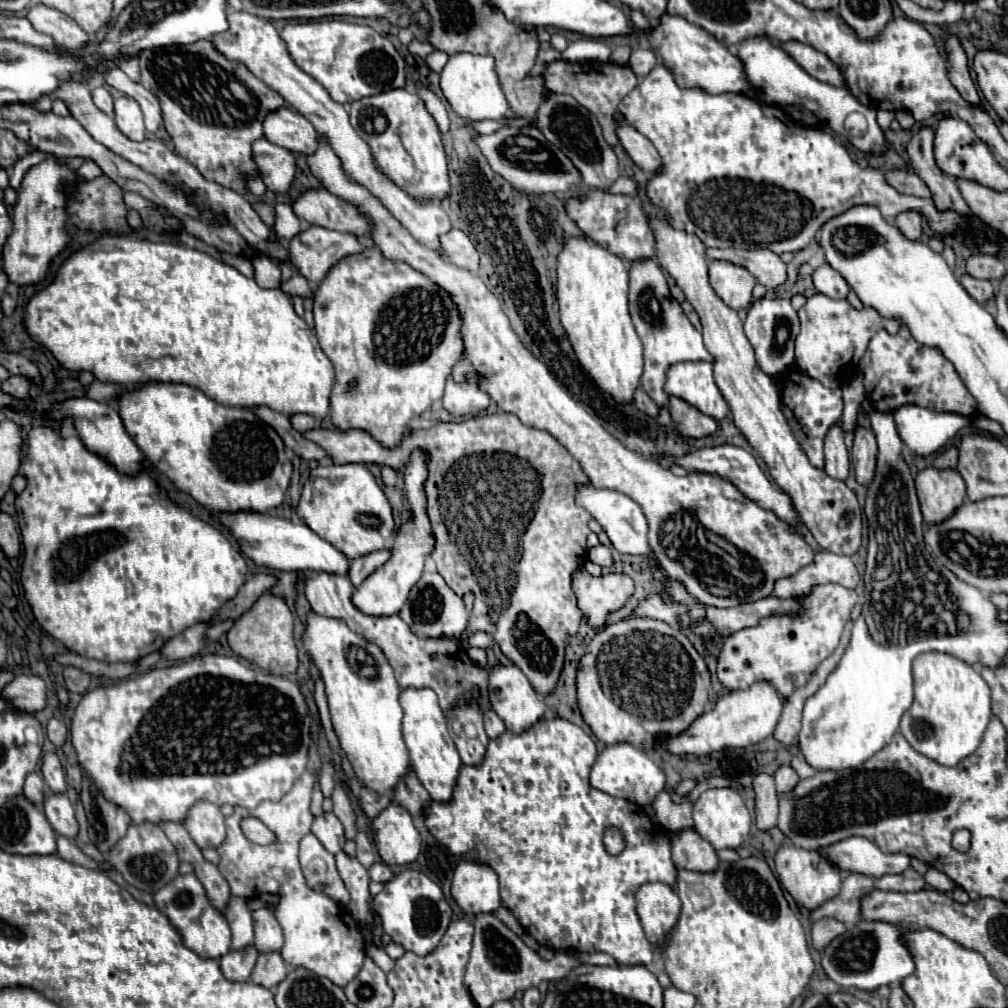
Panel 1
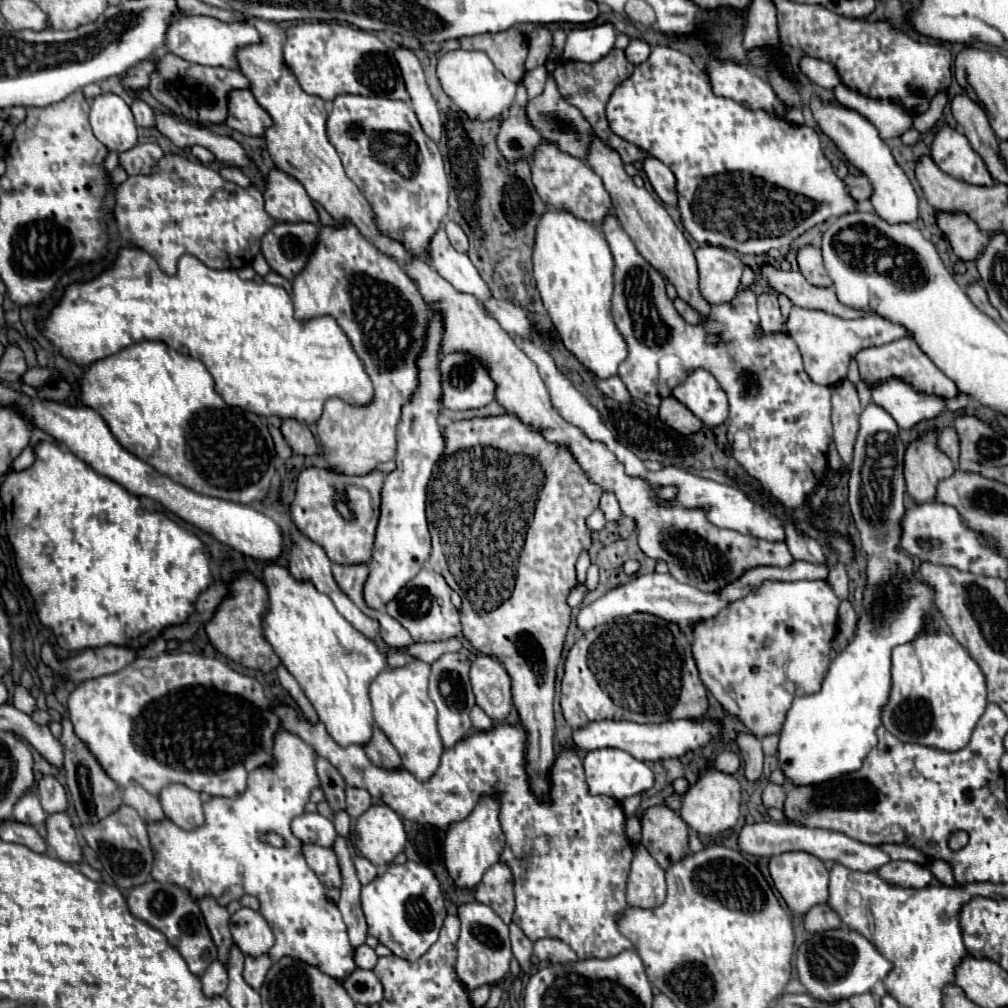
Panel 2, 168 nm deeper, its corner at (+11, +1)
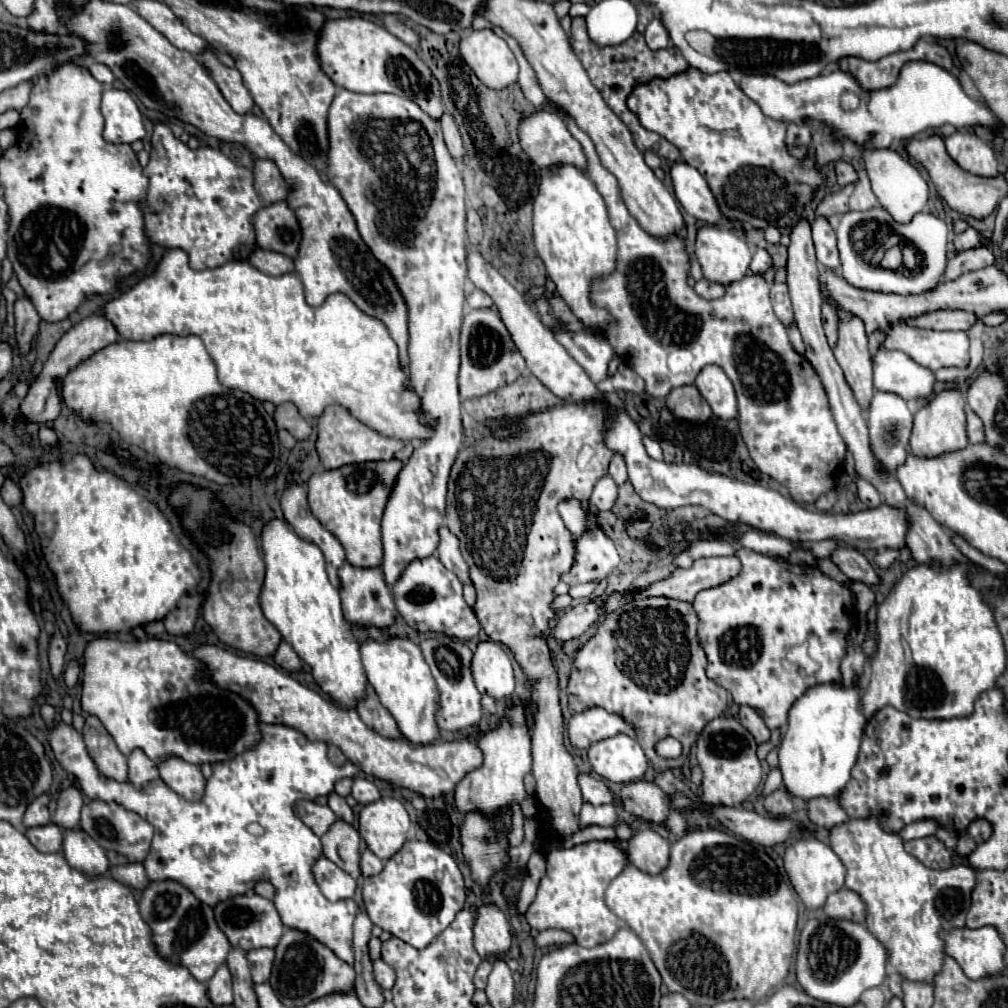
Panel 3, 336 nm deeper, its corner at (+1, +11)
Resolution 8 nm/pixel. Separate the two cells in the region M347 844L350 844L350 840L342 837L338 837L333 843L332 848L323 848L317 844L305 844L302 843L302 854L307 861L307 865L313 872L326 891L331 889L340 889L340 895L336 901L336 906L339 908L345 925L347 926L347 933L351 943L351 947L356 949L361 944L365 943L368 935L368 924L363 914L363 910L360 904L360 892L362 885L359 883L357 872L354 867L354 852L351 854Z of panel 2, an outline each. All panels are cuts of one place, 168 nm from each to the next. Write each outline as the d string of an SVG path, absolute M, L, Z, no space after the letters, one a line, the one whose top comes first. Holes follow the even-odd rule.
M338 837L332 846L342 877L340 895L336 901L336 906L339 908L347 926L351 947L356 949L365 943L368 935L368 924L366 924L360 904L362 885L359 883L354 867L354 852L352 854L349 852L347 844L350 844L350 840Z
M302 843L302 854L307 865L315 872L326 891L340 889L342 877L338 860L332 848Z

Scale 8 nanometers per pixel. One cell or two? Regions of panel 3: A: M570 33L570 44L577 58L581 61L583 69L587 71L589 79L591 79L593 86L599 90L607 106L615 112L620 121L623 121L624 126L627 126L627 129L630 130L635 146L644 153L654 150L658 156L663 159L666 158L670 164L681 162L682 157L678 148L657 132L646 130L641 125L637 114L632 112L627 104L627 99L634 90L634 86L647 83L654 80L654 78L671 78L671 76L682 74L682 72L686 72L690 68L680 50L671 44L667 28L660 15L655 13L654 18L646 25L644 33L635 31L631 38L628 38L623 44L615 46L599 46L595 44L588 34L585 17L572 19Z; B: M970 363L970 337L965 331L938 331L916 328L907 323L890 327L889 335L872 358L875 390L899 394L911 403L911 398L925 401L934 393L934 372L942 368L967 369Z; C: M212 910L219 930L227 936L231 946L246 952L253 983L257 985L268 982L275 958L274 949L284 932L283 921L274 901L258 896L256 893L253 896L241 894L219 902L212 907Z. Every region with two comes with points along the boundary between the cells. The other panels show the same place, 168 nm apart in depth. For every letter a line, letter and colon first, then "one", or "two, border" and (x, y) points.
A: two, border (644, 33), (645, 42), (652, 50), (670, 45)
B: two, border (882, 345), (906, 353), (914, 361), (933, 373)
C: two, border (273, 949), (267, 946), (257, 947), (249, 949), (246, 953)

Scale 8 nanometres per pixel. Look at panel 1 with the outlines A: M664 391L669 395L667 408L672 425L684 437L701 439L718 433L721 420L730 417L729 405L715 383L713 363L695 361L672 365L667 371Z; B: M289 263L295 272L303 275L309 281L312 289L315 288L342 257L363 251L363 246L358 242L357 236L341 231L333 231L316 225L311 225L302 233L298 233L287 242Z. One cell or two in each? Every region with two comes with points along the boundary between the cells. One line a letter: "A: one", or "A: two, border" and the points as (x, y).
A: two, border (669, 396), (675, 395), (683, 398), (710, 416), (718, 424)
B: one

